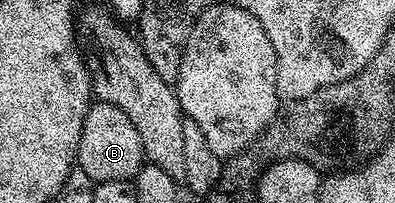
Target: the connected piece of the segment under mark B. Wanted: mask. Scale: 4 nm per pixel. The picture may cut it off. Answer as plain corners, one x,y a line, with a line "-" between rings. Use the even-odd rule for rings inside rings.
92,103
87,110
87,117
81,130
77,157
78,171
83,171
91,182
100,184
114,180
131,180
144,163
141,134
137,134
137,126
129,122
129,114
117,110
114,104

